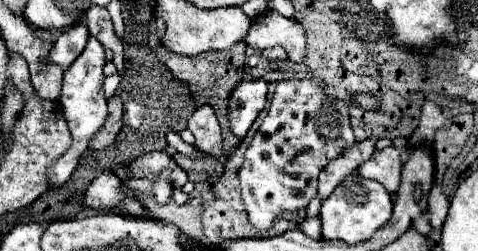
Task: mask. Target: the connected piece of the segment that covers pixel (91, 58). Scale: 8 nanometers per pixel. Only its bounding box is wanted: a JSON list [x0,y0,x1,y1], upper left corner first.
[46,37,106,187]

